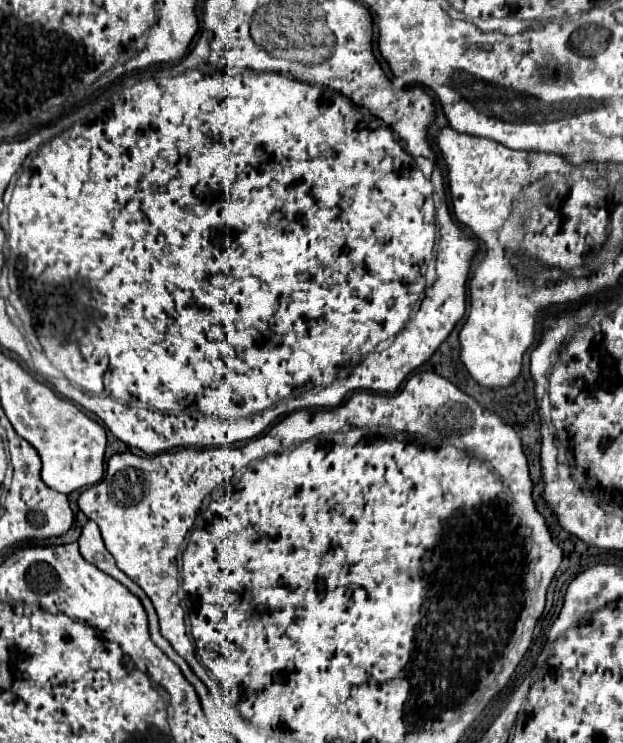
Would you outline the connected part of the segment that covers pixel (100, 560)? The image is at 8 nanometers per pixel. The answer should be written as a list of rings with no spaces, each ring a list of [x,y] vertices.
[[[92,520],[86,522],[86,526],[82,528],[82,536],[78,538],[78,544],[80,544],[80,554],[90,564],[98,566],[102,572],[108,572],[114,580],[120,582],[120,570],[116,568],[112,554],[108,554],[108,550],[106,550],[96,522],[92,522]]]

